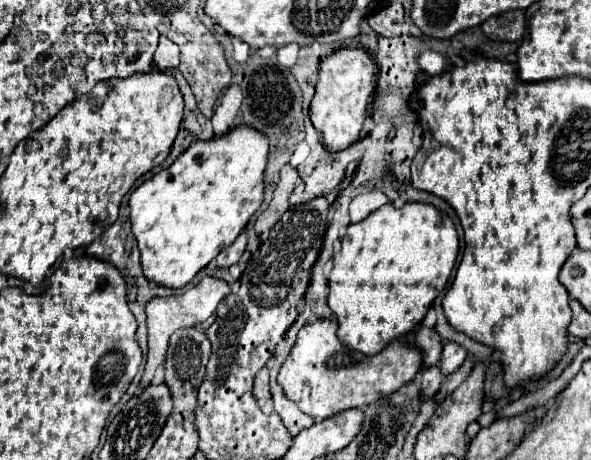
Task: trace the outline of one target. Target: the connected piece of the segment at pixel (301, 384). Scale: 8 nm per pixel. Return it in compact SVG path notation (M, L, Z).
M316 319L314 323L306 323L278 373L278 385L286 397L316 421L346 409L362 409L364 405L394 393L394 389L410 383L422 365L422 353L414 347L402 345L400 341L392 341L382 349L382 353L366 357L344 347L336 337L336 329L338 323L334 319Z

